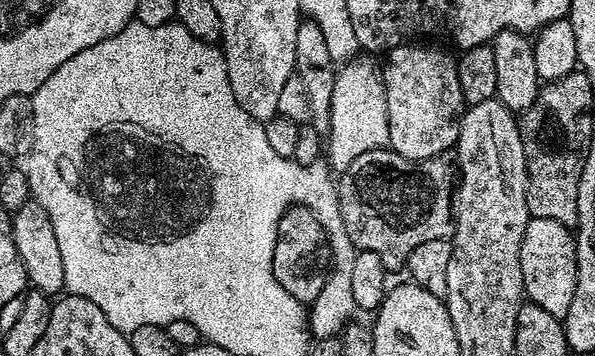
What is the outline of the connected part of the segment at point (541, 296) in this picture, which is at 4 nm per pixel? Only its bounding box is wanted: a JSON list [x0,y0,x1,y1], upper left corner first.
[521,216,577,317]

